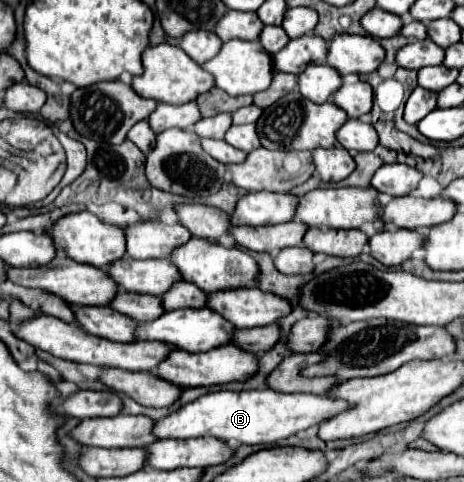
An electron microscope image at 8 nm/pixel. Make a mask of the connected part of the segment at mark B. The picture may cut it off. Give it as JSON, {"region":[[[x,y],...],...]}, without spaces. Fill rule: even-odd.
{"region":[[[270,388],[248,390],[248,392],[208,392],[168,416],[154,420],[152,434],[156,438],[200,438],[212,436],[226,444],[272,444],[276,440],[288,438],[294,432],[318,426],[320,422],[346,410],[344,400],[332,400],[322,394],[282,394]]]}

